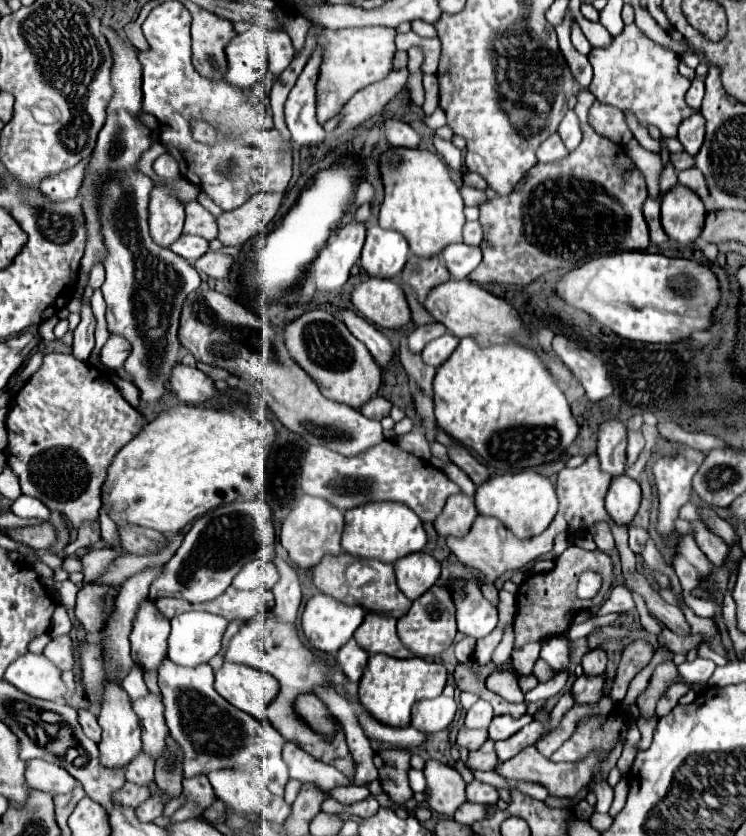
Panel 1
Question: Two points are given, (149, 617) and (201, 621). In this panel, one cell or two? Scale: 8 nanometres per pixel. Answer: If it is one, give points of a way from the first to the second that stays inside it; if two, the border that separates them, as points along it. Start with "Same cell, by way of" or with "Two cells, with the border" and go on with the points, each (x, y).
Two cells, with the border (167, 657), (167, 641), (171, 630), (170, 620)

